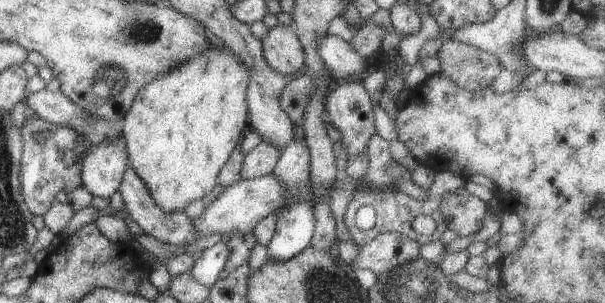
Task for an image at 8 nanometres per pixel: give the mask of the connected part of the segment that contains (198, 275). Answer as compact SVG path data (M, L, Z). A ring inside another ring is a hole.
M224 240L214 246L203 250L200 256L195 259L190 273L197 283L205 287L212 287L221 277L225 267L229 250Z

